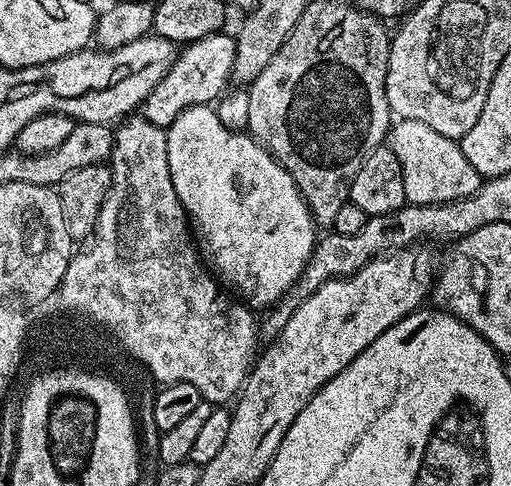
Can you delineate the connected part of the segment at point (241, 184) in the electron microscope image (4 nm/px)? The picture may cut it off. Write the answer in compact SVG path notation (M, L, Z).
M211 104L183 109L167 126L166 132L170 179L205 266L221 286L229 285L234 292L241 293L236 295L249 297L244 299L253 306L274 304L291 287L292 281L297 282L303 276L304 268L312 258L308 245L316 248L318 244L318 227L294 179L255 137L222 127Z

